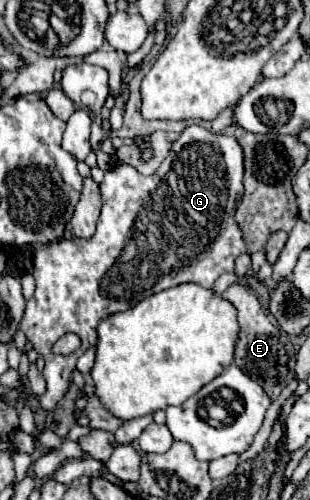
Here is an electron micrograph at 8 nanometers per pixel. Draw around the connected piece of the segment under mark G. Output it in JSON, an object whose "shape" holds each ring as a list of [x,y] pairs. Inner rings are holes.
{"shape":[[[191,124],[173,142],[169,156],[153,176],[141,176],[135,168],[121,164],[111,166],[111,170],[105,172],[105,180],[101,184],[101,218],[91,240],[57,240],[55,244],[41,246],[35,252],[33,276],[37,286],[35,294],[27,300],[21,330],[27,334],[33,348],[45,358],[43,376],[47,380],[47,392],[39,402],[47,412],[55,412],[67,394],[77,358],[83,356],[87,348],[97,346],[97,326],[101,318],[129,310],[139,300],[183,282],[197,282],[211,288],[223,272],[235,270],[235,260],[245,252],[245,240],[235,222],[235,210],[243,198],[243,160],[243,148],[233,134],[215,134],[203,126]],[[67,332],[81,338],[81,348],[69,356],[53,354],[53,344]]]}

